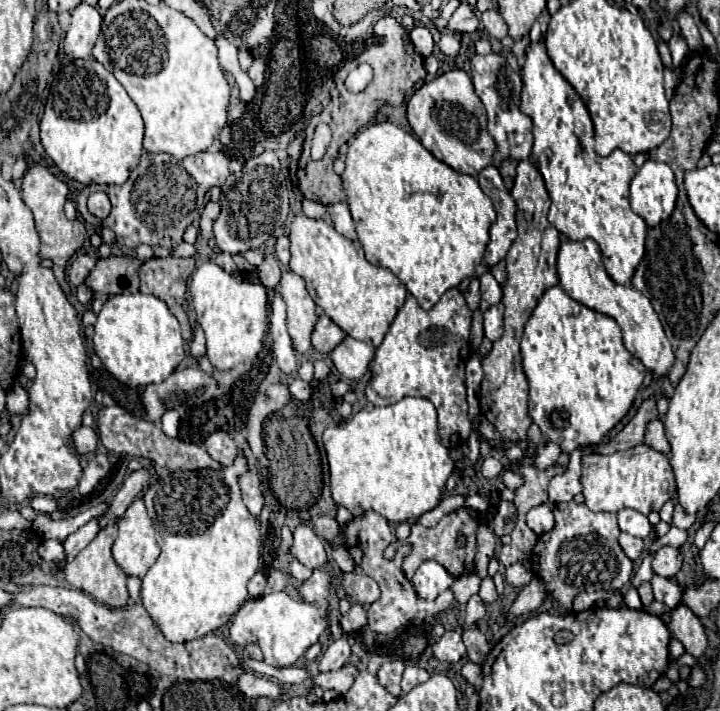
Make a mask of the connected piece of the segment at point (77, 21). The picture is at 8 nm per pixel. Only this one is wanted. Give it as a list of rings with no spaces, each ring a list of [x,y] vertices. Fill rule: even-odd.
[[[81,2],[71,10],[71,26],[65,36],[65,54],[71,58],[89,58],[101,30],[101,14],[97,8]]]

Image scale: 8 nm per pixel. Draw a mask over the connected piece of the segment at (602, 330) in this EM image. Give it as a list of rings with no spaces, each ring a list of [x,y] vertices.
[[[559,286],[545,290],[529,322],[525,324],[521,356],[523,370],[529,380],[529,414],[547,440],[555,442],[561,452],[567,454],[571,454],[577,446],[601,442],[605,434],[629,412],[645,378],[645,366],[623,346],[617,322],[611,316],[575,302]]]

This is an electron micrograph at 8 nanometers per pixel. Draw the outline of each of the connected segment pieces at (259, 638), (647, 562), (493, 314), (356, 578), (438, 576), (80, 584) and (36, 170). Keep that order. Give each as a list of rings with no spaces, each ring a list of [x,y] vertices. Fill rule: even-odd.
[[[331,564],[321,566],[313,576],[303,582],[299,588],[300,600],[292,600],[285,592],[271,593],[258,598],[249,598],[233,616],[229,626],[229,638],[235,646],[259,644],[265,656],[265,664],[283,668],[295,664],[305,650],[319,640],[327,630],[327,596],[333,568]]]
[[[648,554],[643,559],[641,566],[634,575],[634,578],[631,579],[631,587],[637,589],[643,582],[651,580],[654,575],[651,569],[651,563],[653,558],[654,554]]]
[[[495,304],[491,306],[491,310],[487,310],[483,314],[483,324],[485,324],[485,336],[495,342],[503,336],[503,304]]]
[[[341,572],[339,578],[341,578],[341,586],[345,588],[345,594],[353,602],[371,604],[371,602],[375,602],[379,598],[379,586],[367,574],[361,574],[361,572],[345,574],[345,572]]]
[[[433,560],[423,562],[417,568],[415,576],[411,578],[411,584],[413,584],[415,592],[425,600],[435,600],[453,582],[455,582],[455,578],[451,574],[447,574],[447,570],[441,564],[433,562]]]
[[[117,520],[109,526],[105,526],[97,536],[95,540],[85,546],[77,556],[75,560],[71,560],[65,568],[65,578],[67,582],[77,588],[77,590],[83,590],[87,592],[89,596],[93,596],[97,602],[105,604],[105,606],[111,606],[111,608],[121,608],[127,604],[129,600],[129,592],[127,592],[127,576],[123,574],[123,570],[119,570],[119,566],[115,564],[113,556],[111,556],[111,546],[115,542],[115,534],[117,534]]]
[[[33,164],[25,176],[23,176],[23,202],[27,204],[27,208],[33,212],[35,216],[35,226],[37,232],[41,236],[41,258],[49,258],[53,262],[53,272],[59,280],[59,284],[65,288],[65,294],[69,294],[69,286],[65,280],[65,266],[69,262],[69,258],[83,246],[87,234],[85,234],[84,223],[75,219],[73,221],[67,220],[65,212],[63,212],[63,204],[67,200],[67,184],[61,182],[59,178],[55,178],[45,166],[41,164]]]

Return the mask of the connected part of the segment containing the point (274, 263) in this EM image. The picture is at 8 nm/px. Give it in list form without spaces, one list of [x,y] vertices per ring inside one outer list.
[[[267,254],[263,258],[263,262],[257,266],[257,272],[259,272],[259,278],[263,282],[263,286],[273,292],[277,286],[279,286],[279,280],[281,280],[281,268],[279,268],[279,260],[273,256],[273,254]]]

